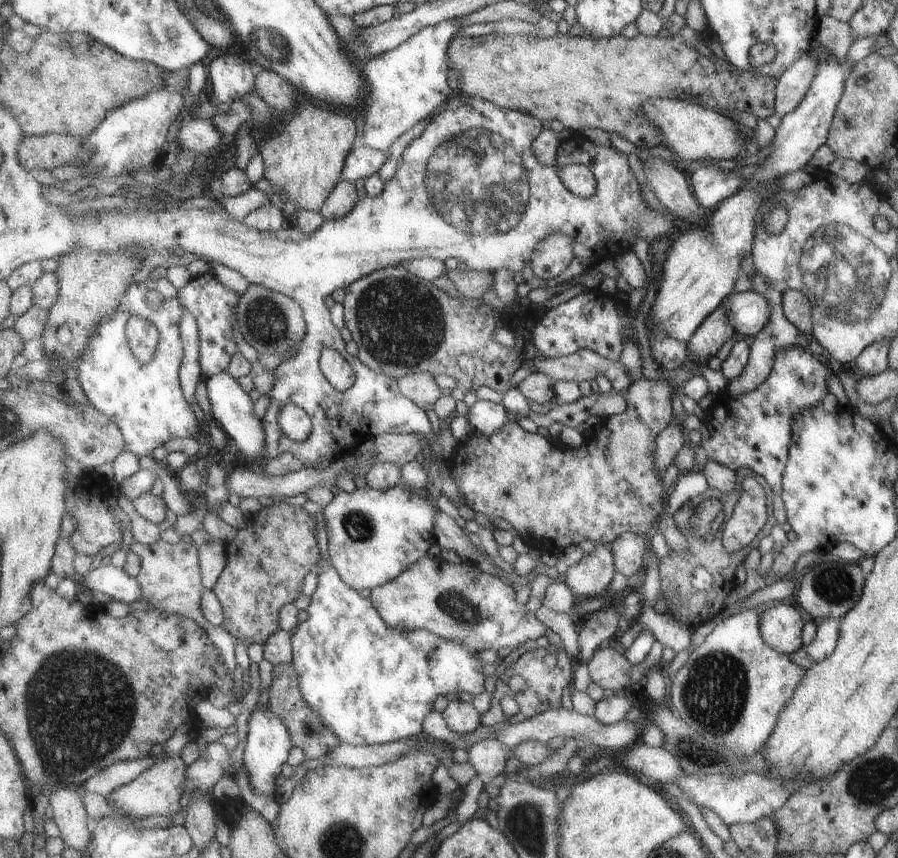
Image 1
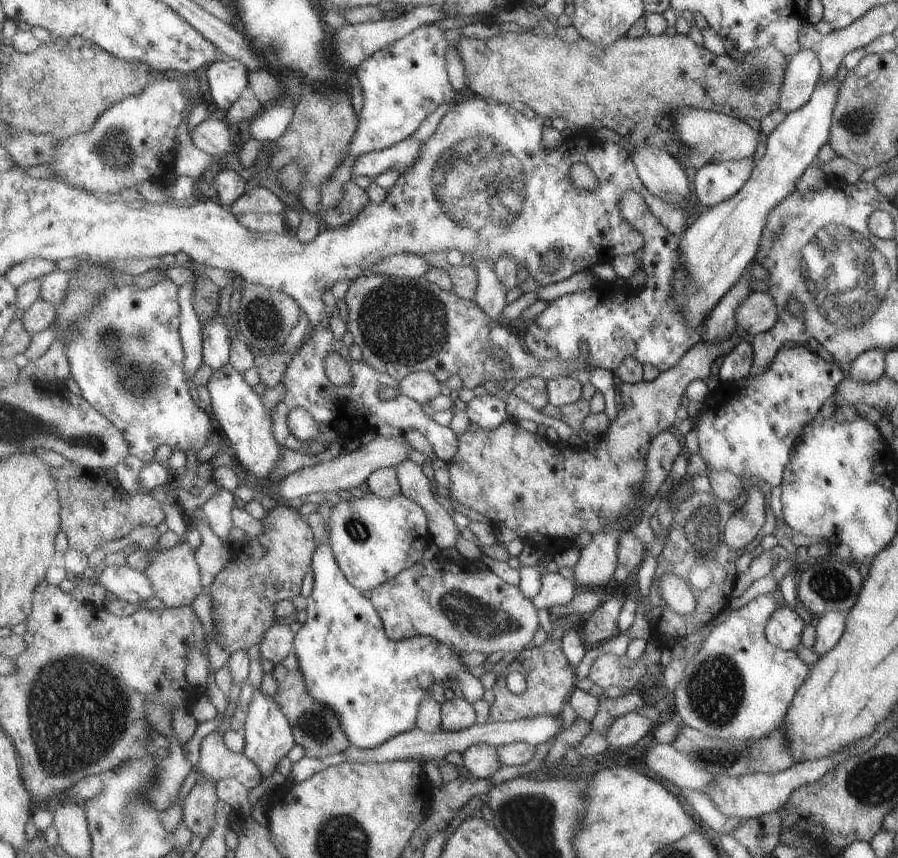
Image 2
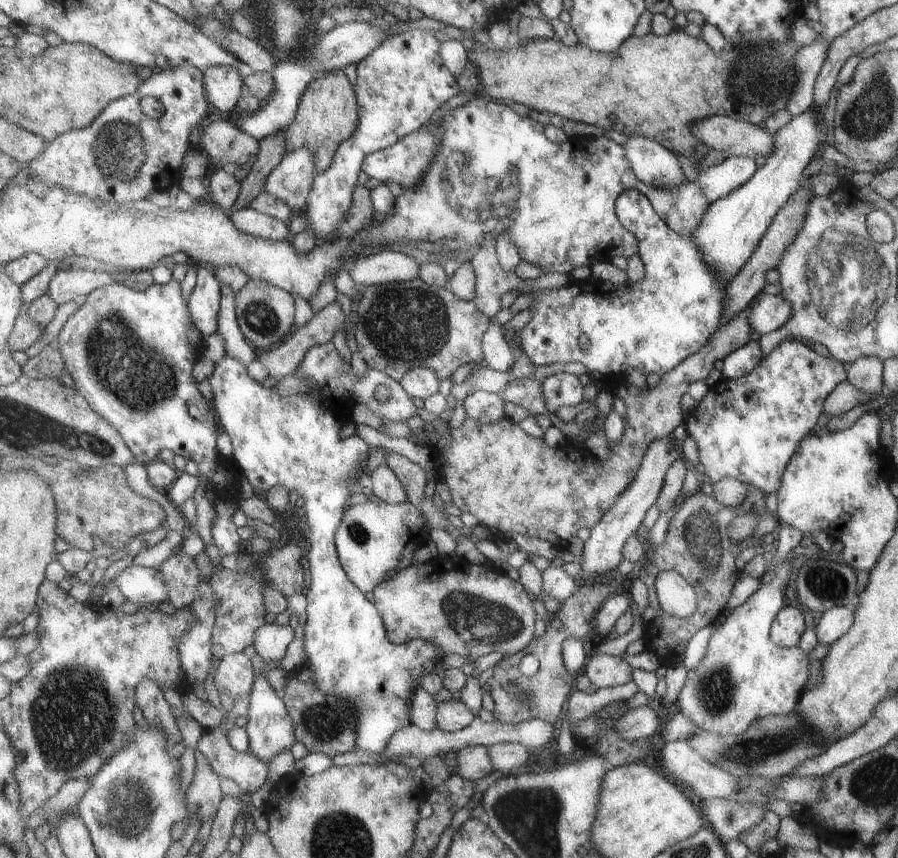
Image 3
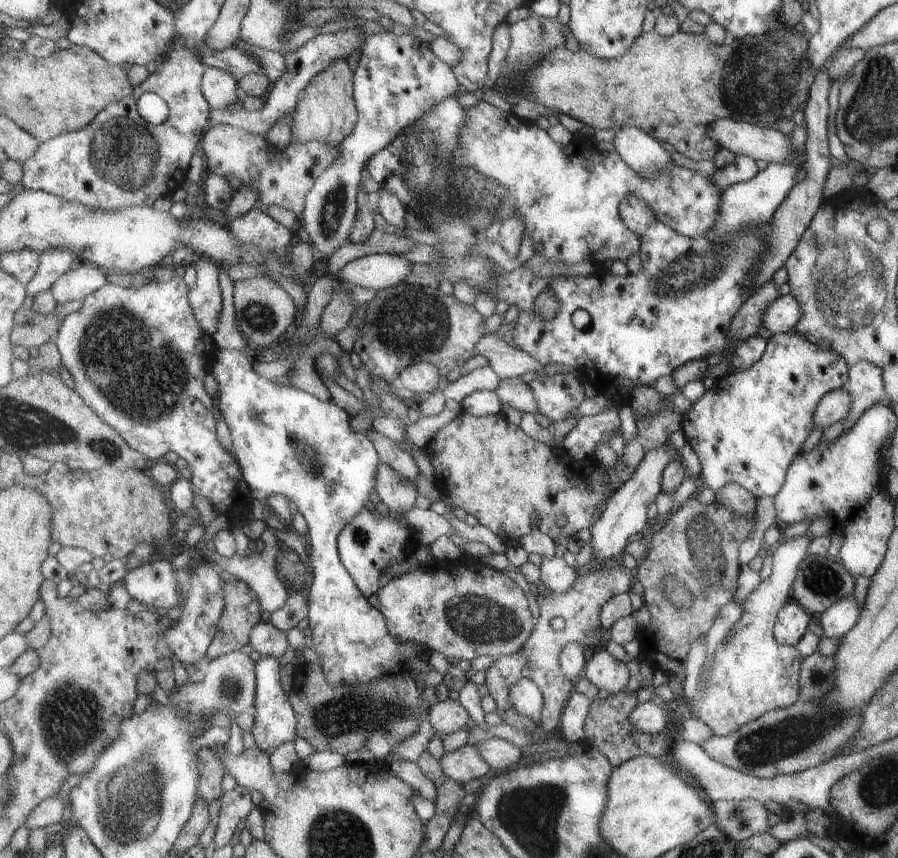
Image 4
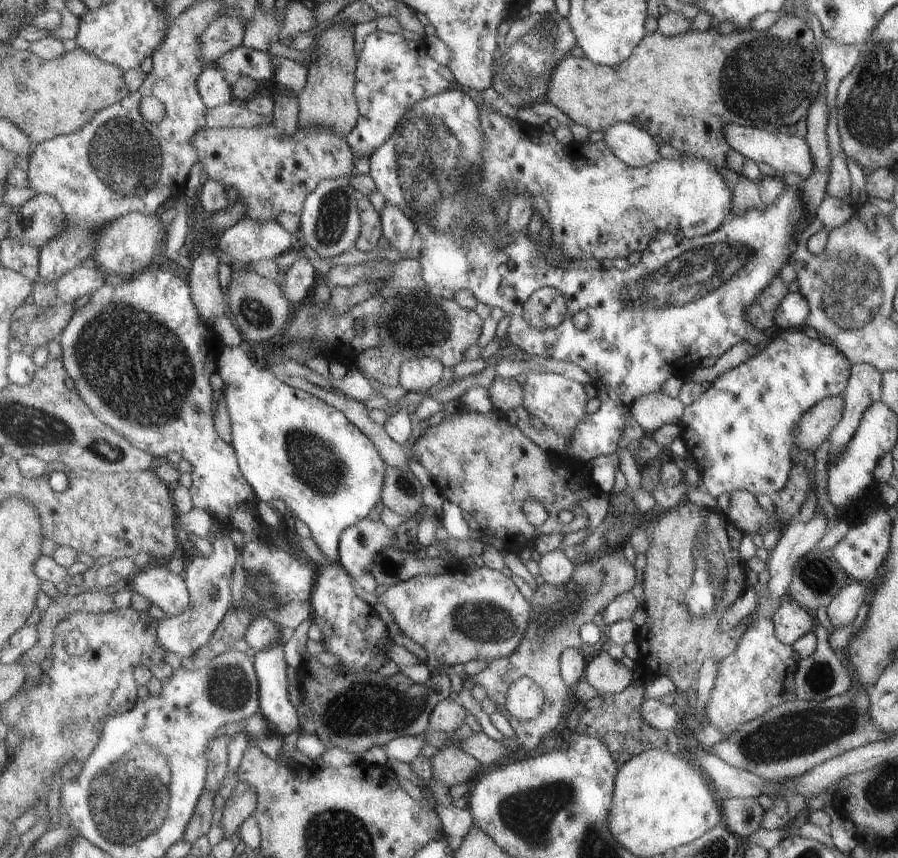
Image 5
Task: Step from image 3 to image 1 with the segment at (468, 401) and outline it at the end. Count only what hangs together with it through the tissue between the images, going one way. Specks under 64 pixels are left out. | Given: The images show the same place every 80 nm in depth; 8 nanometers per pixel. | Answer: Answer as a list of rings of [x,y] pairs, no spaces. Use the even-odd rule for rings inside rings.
[[[488,400],[476,401],[467,413],[469,422],[477,432],[490,437],[501,430],[510,420],[508,410],[503,404]]]

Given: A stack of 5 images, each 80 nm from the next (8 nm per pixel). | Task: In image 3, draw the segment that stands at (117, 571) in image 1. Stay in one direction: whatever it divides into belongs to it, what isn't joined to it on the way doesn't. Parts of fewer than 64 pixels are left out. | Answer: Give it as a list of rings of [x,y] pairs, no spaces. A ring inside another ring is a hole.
[[[135,564],[123,569],[111,582],[125,598],[142,608],[154,608],[164,600],[170,600],[163,575],[157,567],[140,567]]]

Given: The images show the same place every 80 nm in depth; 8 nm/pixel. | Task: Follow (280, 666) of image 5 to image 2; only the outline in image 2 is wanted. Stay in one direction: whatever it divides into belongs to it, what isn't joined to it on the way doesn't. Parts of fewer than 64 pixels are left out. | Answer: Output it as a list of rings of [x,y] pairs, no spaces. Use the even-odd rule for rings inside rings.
[[[259,688],[253,691],[246,715],[245,724],[241,724],[247,739],[244,753],[257,764],[265,778],[277,772],[282,759],[287,757],[289,751],[297,744],[292,723],[289,722],[288,716],[285,716],[284,710],[281,710],[279,703],[274,698],[265,696]]]

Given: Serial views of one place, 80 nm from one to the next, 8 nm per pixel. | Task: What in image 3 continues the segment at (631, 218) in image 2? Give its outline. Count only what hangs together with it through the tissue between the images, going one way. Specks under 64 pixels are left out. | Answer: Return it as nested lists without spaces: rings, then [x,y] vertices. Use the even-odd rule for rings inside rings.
[[[633,189],[624,190],[619,194],[615,202],[616,217],[620,221],[620,225],[625,227],[631,234],[636,235],[637,238],[637,251],[640,255],[641,262],[644,264],[645,276],[639,283],[630,283],[628,280],[623,281],[621,284],[614,285],[609,281],[595,281],[593,279],[587,280],[571,280],[569,284],[561,287],[560,289],[543,289],[536,292],[525,292],[526,294],[536,294],[537,298],[531,303],[532,318],[521,330],[521,349],[525,351],[529,358],[538,365],[557,364],[557,362],[581,362],[588,371],[599,372],[602,374],[603,382],[605,382],[605,390],[608,390],[611,394],[614,394],[614,388],[624,380],[623,373],[628,368],[636,368],[640,370],[645,376],[649,372],[654,372],[659,377],[662,374],[671,370],[675,365],[679,364],[688,357],[691,353],[695,353],[697,349],[701,349],[701,346],[705,346],[709,342],[712,334],[721,326],[721,318],[723,318],[723,306],[725,306],[725,300],[727,300],[727,286],[716,276],[716,271],[712,270],[712,267],[707,267],[700,259],[700,251],[696,248],[696,244],[692,241],[692,238],[682,237],[675,234],[652,210],[650,200],[643,196],[640,192]]]

